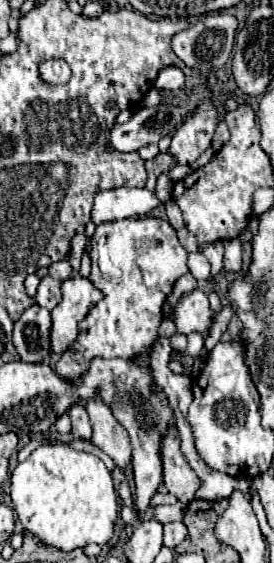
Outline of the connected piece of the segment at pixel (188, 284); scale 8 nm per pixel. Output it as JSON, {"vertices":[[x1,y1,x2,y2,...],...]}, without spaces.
{"vertices":[[187,273,187,275,183,275,175,285,173,285,173,289,171,289,171,293,169,293,169,303,171,303,171,307,175,307,175,303,177,303,177,299,183,295,183,293,187,293,187,291,193,291,193,289,197,289,197,281,195,281,195,277,191,275,191,273]]}

